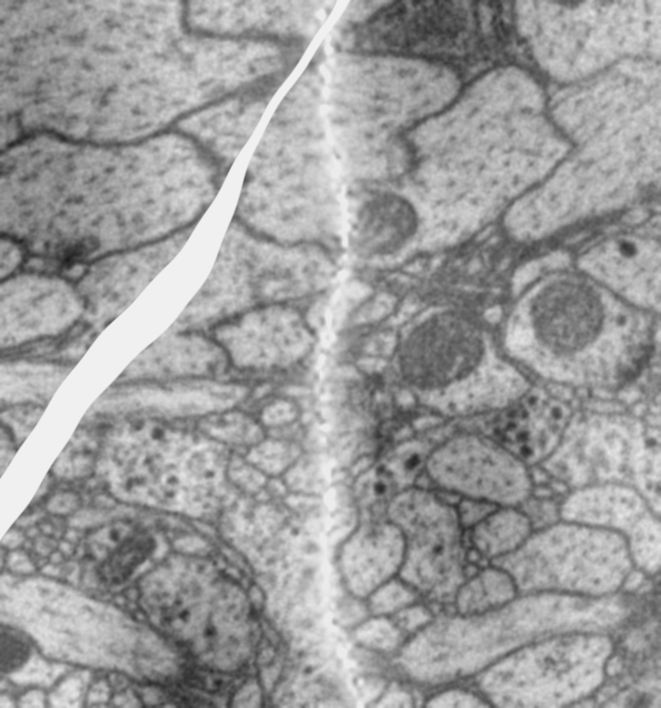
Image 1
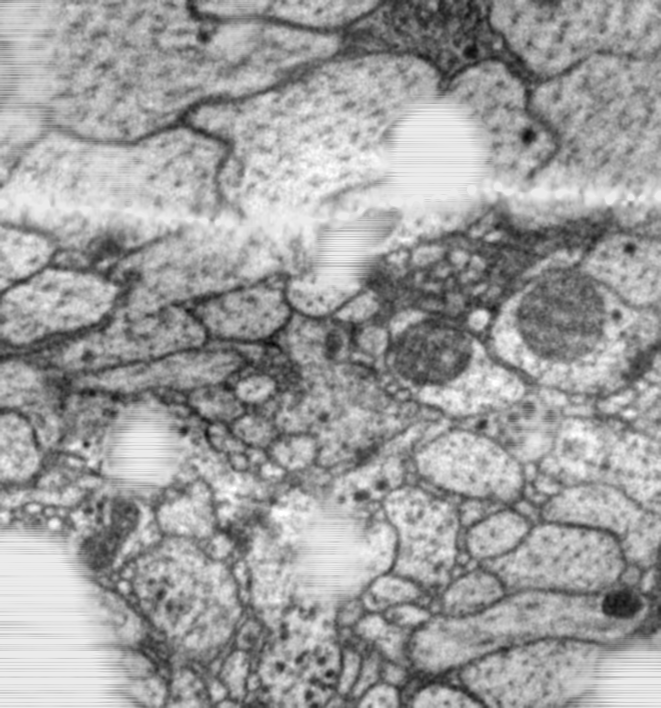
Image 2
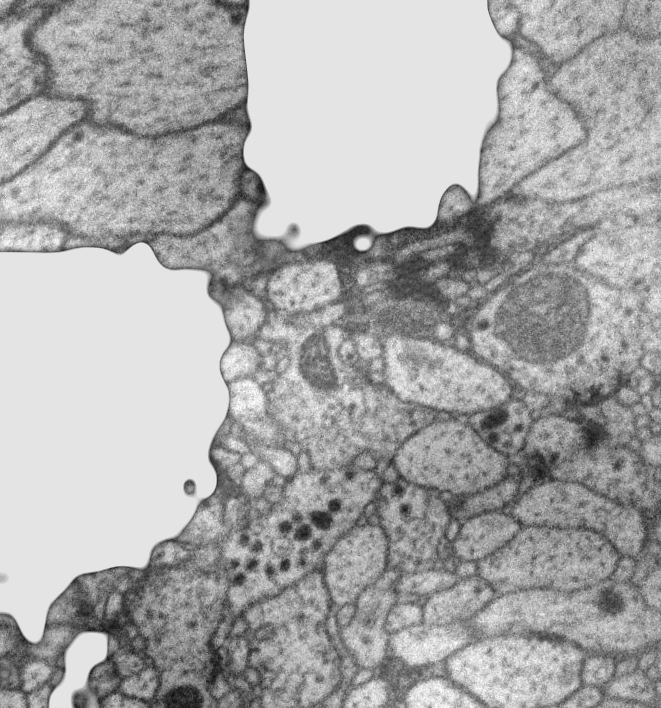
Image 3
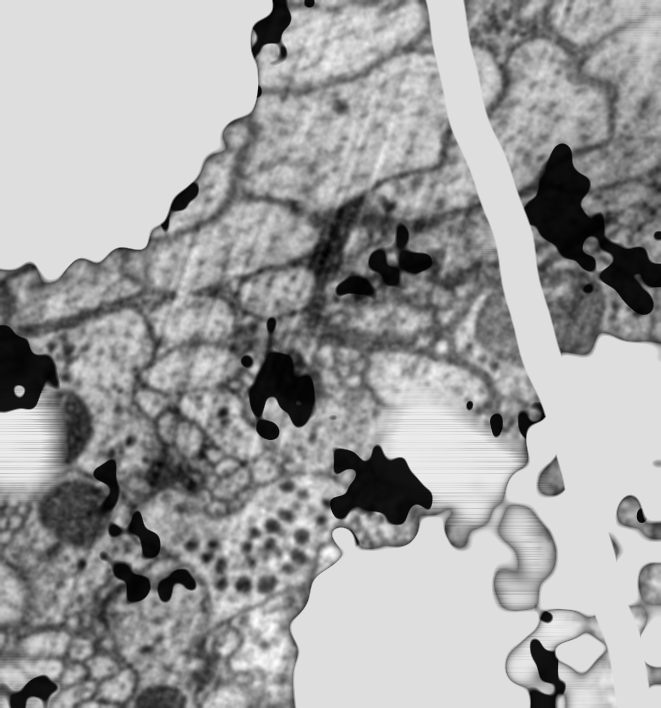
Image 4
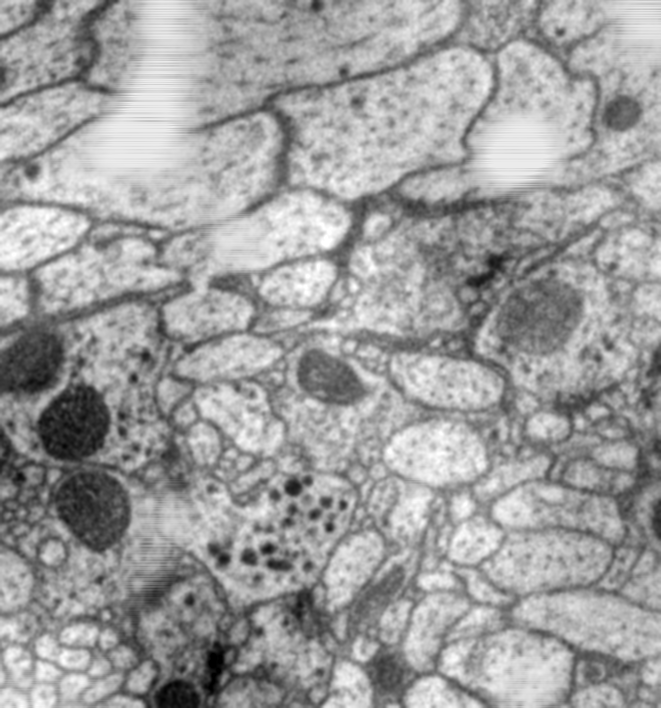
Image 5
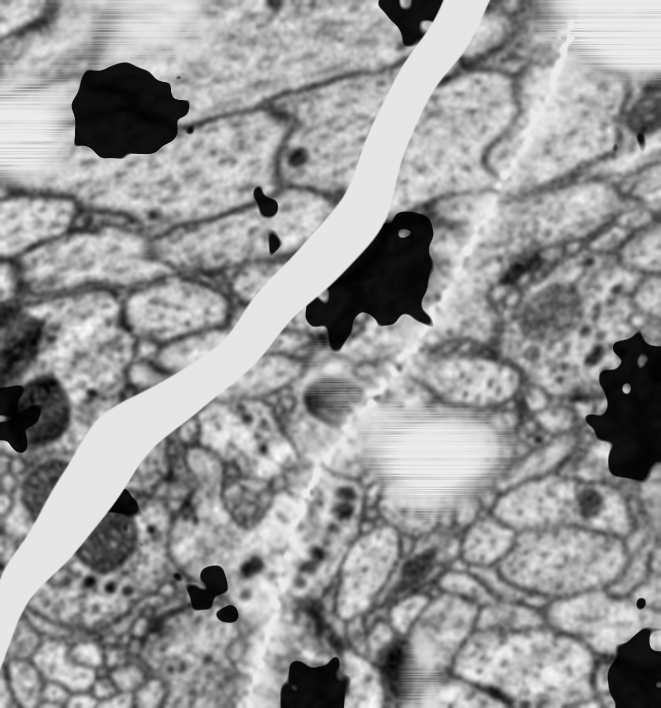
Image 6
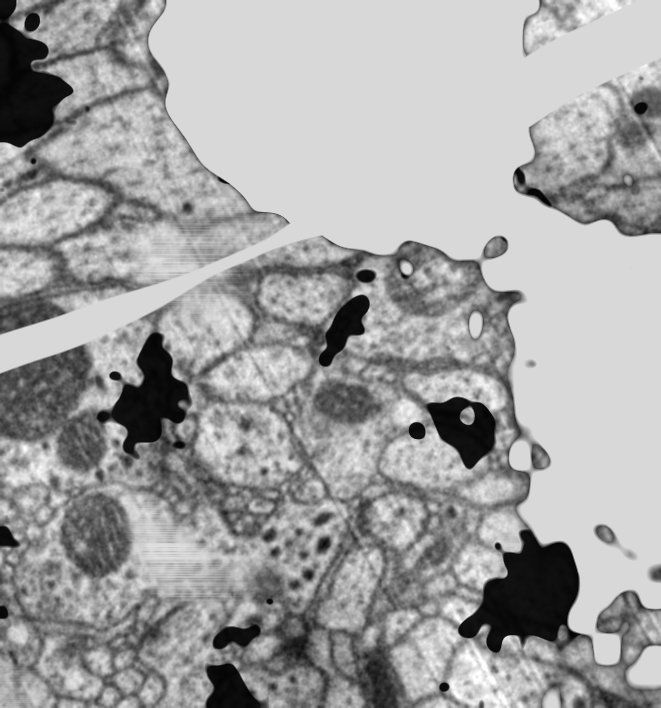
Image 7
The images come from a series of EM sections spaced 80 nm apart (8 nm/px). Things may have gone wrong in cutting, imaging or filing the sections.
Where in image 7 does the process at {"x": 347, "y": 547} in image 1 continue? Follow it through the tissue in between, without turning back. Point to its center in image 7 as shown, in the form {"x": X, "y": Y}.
{"x": 345, "y": 606}

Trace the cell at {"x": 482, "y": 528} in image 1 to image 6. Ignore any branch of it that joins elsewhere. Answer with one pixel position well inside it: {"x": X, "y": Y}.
{"x": 487, "y": 541}

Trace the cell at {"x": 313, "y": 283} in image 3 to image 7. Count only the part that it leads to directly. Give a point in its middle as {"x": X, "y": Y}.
{"x": 302, "y": 299}

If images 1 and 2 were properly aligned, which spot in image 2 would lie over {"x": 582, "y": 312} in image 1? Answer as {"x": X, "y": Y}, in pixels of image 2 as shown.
{"x": 582, "y": 316}

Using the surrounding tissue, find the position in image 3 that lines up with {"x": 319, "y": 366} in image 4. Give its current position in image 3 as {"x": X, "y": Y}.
{"x": 343, "y": 360}

